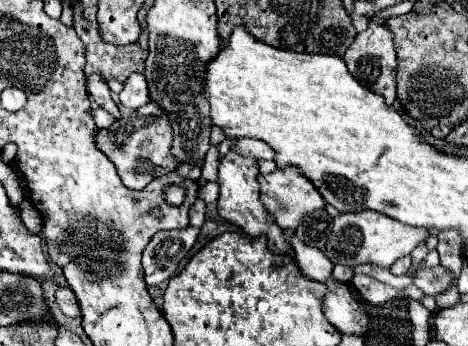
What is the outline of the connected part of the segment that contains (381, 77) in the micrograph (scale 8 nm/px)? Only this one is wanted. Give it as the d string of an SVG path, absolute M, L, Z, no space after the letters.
M371 21L365 31L361 31L351 47L345 53L345 63L349 67L349 73L367 89L375 93L383 93L387 105L393 105L397 99L397 89L395 89L395 69L397 69L397 55L395 55L395 45L393 45L393 35L391 29L381 23L381 21Z

